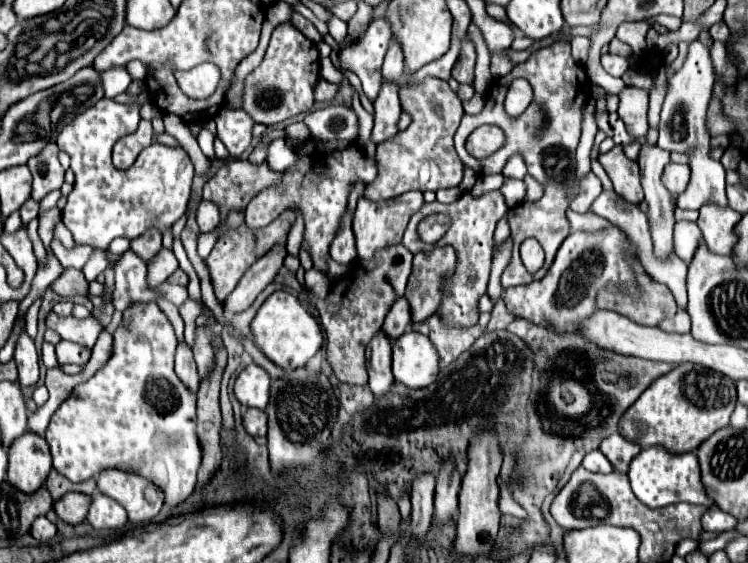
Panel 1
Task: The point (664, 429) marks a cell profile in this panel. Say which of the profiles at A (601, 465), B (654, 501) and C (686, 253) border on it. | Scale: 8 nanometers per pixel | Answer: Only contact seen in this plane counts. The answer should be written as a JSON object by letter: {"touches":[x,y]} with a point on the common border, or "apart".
{"A":"apart","B":{"touches":[668,450]},"C":"apart"}

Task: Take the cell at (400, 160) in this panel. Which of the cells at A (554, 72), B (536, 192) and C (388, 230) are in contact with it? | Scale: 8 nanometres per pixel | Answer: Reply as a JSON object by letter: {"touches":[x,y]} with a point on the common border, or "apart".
{"A":{"touches":[454,142]},"B":"apart","C":{"touches":[392,198]}}

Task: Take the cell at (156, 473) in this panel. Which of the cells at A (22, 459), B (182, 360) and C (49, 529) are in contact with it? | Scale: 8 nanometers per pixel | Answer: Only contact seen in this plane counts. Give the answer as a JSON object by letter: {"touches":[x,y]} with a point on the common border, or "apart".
{"A":{"touches":[49,452]},"B":{"touches":[177,375]},"C":"apart"}

